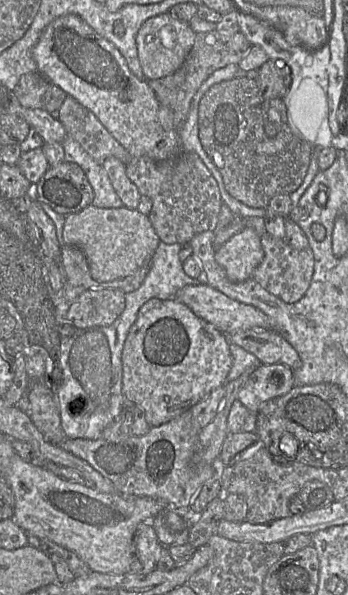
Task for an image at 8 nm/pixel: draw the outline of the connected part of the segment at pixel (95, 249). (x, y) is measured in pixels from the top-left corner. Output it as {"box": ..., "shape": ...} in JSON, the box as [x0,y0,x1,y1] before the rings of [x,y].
{"box":[63,204,160,282],"shape":[[[93,204],[83,210],[65,216],[63,242],[77,247],[85,254],[91,276],[100,282],[110,282],[134,274],[150,265],[160,239],[148,215],[137,209],[99,208]]]}

